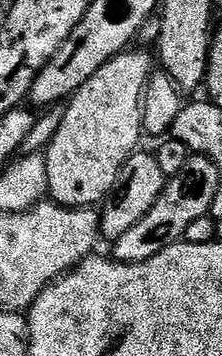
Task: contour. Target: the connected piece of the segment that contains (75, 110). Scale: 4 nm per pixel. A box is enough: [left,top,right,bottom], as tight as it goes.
[43,52,154,208]

